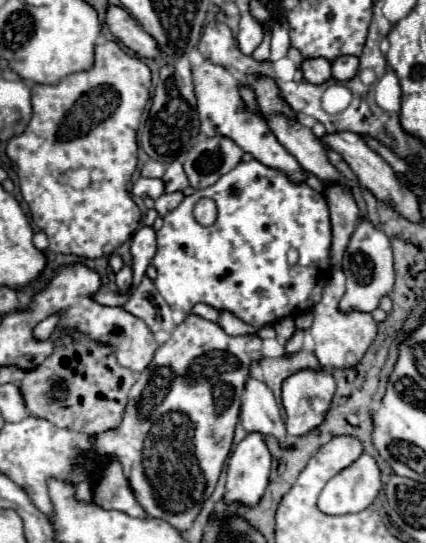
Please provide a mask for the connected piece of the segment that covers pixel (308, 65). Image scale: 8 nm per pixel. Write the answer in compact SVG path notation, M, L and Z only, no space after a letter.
M304 58L300 64L304 80L312 84L322 84L330 80L330 62L326 58Z

